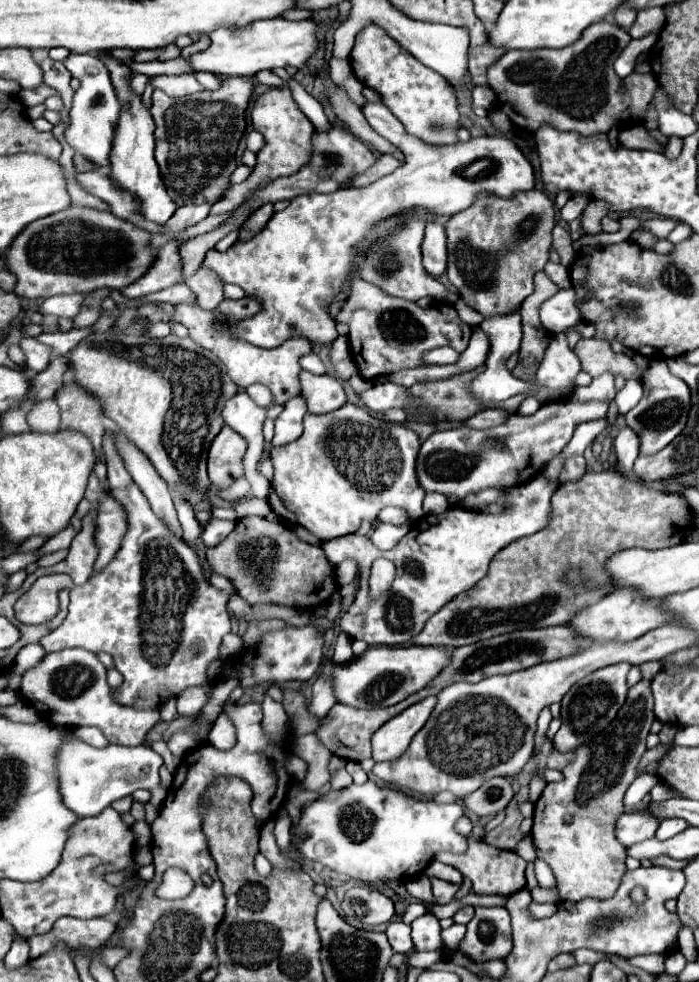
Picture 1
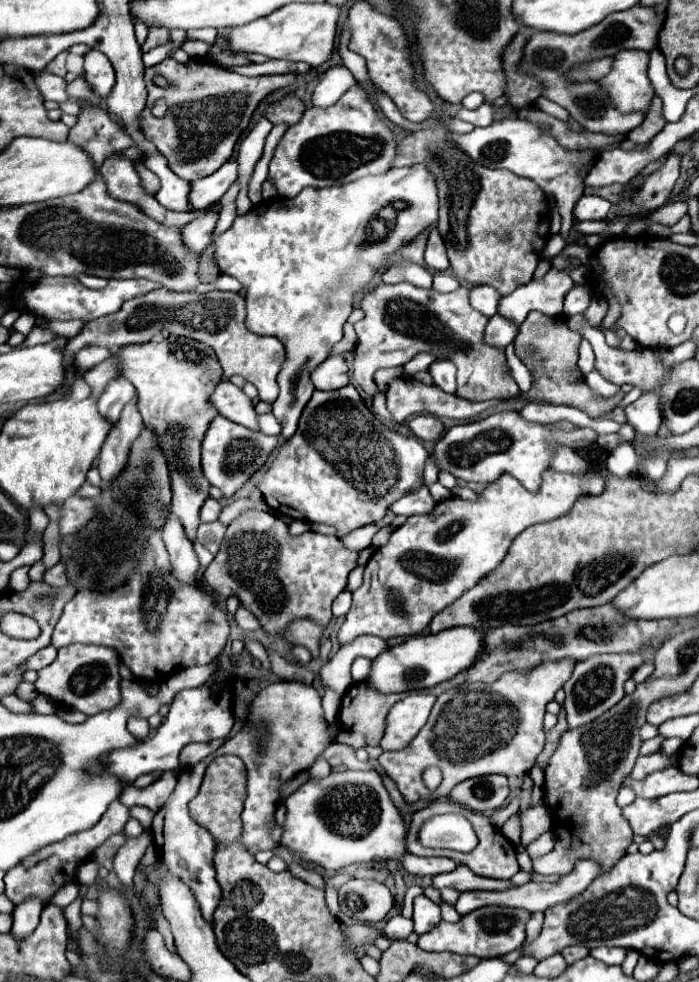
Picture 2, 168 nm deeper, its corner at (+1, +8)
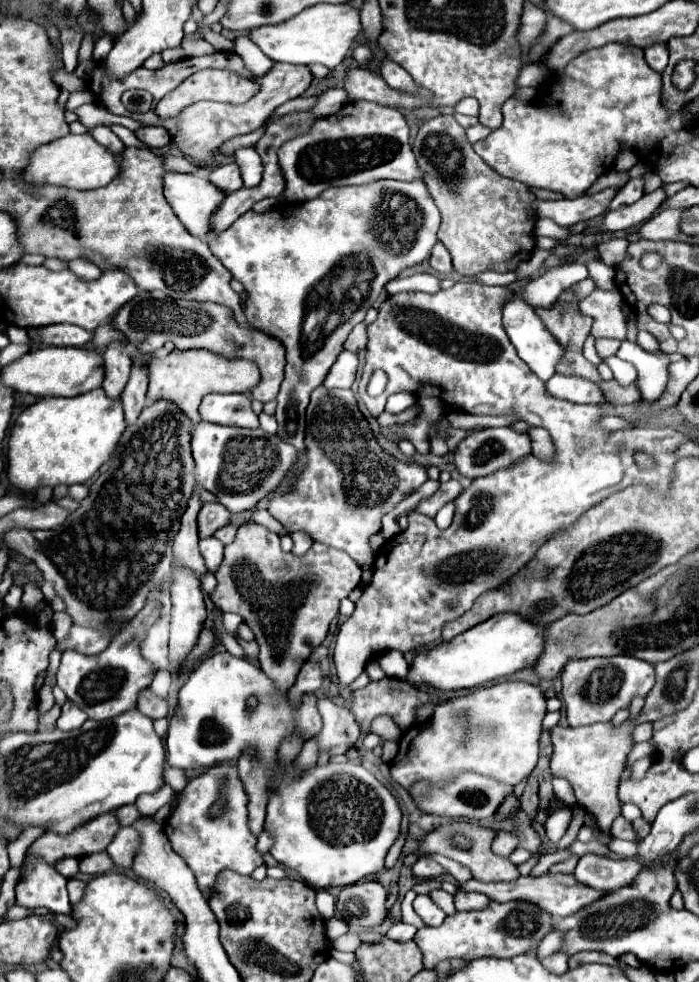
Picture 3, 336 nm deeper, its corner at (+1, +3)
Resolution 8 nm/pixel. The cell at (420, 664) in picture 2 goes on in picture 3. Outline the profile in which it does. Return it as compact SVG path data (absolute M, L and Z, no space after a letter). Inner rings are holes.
M498 613L488 621L456 635L452 641L442 641L430 649L420 649L412 659L404 681L412 687L430 685L442 691L472 689L492 679L512 675L530 667L542 649L542 627L516 617L516 613Z

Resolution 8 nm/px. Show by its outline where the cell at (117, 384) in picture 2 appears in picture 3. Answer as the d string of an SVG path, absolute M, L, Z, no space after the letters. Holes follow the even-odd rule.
M114 341L112 345L108 345L108 349L104 351L104 381L102 381L102 389L108 393L110 399L120 399L128 377L130 377L130 369L132 369L132 361L126 355L126 341Z

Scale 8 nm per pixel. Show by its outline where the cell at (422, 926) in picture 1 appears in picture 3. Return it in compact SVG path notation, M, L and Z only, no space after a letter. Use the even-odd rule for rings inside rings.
M418 895L414 899L414 911L420 915L420 919L424 921L424 925L428 927L436 927L444 921L444 911L428 897L428 895Z

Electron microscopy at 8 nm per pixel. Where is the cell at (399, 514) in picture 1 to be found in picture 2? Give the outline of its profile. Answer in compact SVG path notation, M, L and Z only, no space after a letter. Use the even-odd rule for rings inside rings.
M422 486L422 488L418 488L416 492L412 492L412 494L408 494L408 496L402 496L400 500L396 500L396 502L390 506L390 510L392 510L394 514L412 516L412 514L428 514L428 512L432 512L434 506L436 506L436 502L434 502L434 498L430 496L428 488Z

